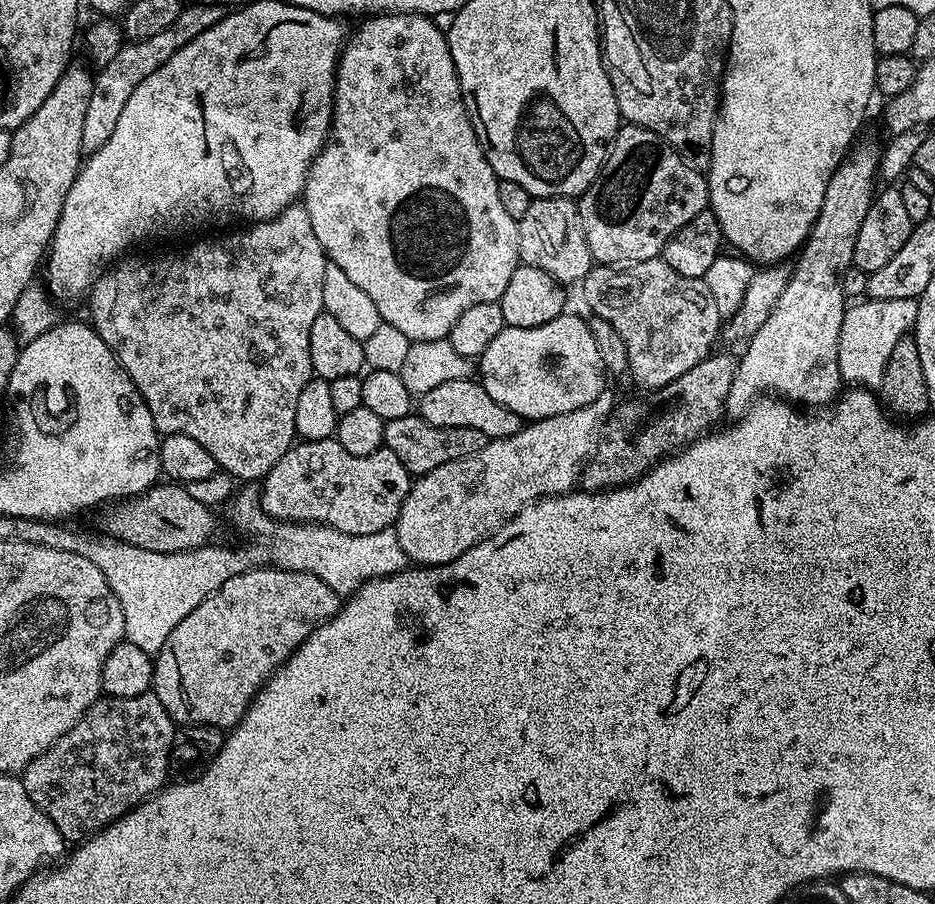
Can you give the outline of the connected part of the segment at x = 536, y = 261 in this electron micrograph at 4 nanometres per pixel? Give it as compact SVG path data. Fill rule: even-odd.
M546 196L533 199L530 210L518 222L518 246L521 261L546 270L565 286L583 281L594 266L590 246L586 246L584 231L580 225L580 209L577 201L563 196Z

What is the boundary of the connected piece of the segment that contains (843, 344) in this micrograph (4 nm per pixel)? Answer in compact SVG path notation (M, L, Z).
M861 299L847 309L842 318L842 334L838 334L838 370L841 381L869 390L879 389L890 350L898 346L903 336L913 331L916 322L916 300Z

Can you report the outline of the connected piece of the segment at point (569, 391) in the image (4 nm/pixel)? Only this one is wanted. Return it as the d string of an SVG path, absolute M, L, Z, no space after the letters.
M571 314L554 318L542 326L505 326L498 338L494 338L494 342L490 342L490 346L486 346L486 350L478 358L478 380L484 385L486 394L494 398L494 402L502 402L502 406L514 410L514 414L518 414L524 422L578 410L596 401L606 388L606 373L602 358L598 358L598 346L594 346L594 334L588 328L588 320Z

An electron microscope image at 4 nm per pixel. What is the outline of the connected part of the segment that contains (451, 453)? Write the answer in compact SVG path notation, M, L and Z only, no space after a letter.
M419 414L384 421L383 447L389 448L398 457L398 462L402 462L402 466L406 466L409 474L416 478L425 476L427 472L446 462L482 450L482 446L486 446L488 441L488 436L482 434L482 430L474 430L470 426L434 426Z

